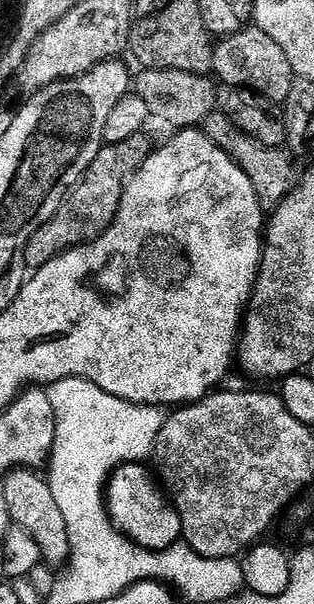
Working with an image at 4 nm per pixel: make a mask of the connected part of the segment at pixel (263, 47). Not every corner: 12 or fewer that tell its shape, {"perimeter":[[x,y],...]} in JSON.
{"perimeter":[[260,27],[214,44],[214,78],[286,104],[297,78]]}

